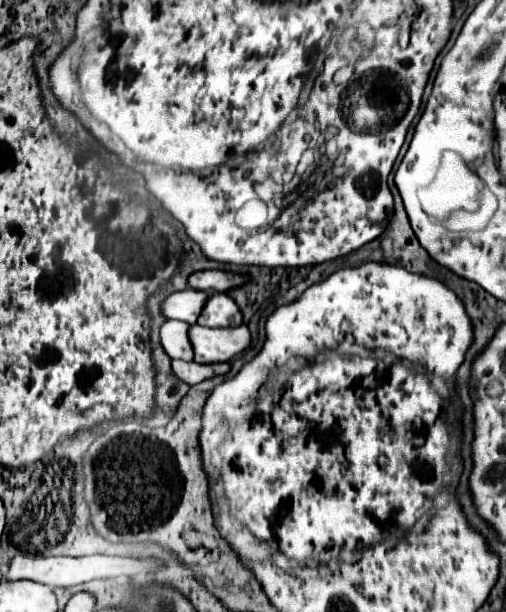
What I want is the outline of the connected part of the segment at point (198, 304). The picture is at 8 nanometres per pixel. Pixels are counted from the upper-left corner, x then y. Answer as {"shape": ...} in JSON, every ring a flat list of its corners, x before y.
{"shape":[[184,289,178,293,172,293,164,303,162,303,162,313,168,319,178,319,186,321,190,325,196,323,206,299,212,293,206,291,196,291,196,289]]}

